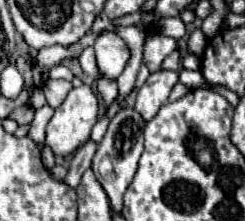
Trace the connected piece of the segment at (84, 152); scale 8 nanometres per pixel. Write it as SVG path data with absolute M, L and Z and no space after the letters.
M87 141L83 147L79 147L74 153L68 174L65 178L65 183L67 183L69 187L77 187L77 185L79 185L83 171L91 167L91 161L93 161L95 151L97 151L97 145L95 145L93 141Z

